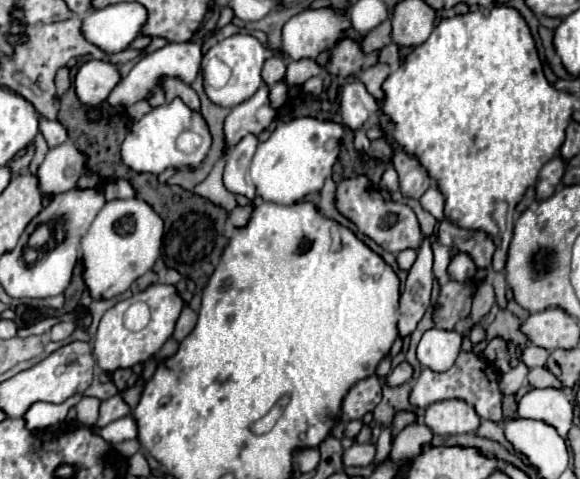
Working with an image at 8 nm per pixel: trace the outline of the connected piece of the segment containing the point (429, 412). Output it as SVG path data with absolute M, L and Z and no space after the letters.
M441 400L425 410L425 424L435 436L467 434L479 428L479 416L467 402Z

